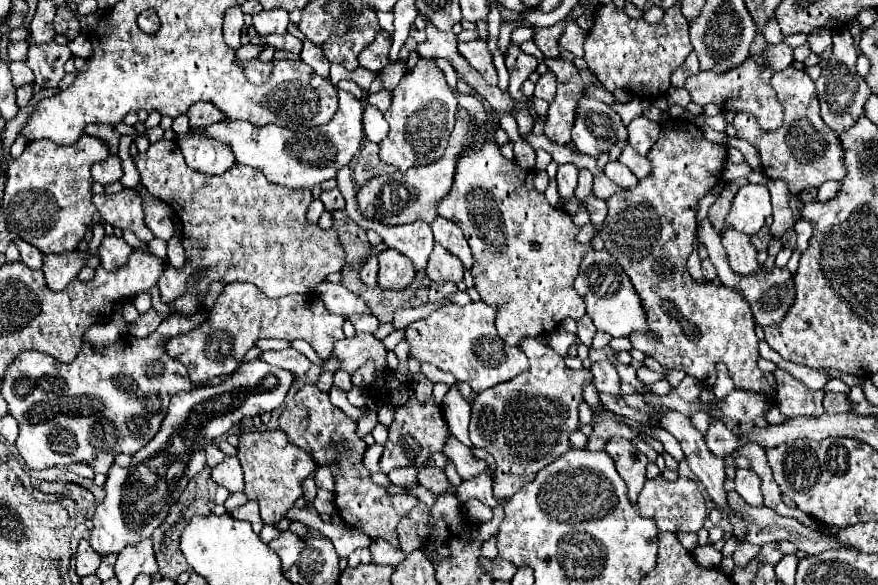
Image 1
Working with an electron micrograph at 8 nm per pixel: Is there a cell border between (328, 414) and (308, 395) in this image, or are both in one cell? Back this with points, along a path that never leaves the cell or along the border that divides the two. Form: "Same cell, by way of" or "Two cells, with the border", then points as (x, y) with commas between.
Same cell, by way of (320, 411)

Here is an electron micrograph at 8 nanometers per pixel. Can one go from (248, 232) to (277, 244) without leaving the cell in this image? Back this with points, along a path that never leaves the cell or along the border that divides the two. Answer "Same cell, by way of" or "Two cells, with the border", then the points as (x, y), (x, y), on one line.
Same cell, by way of (265, 236)

